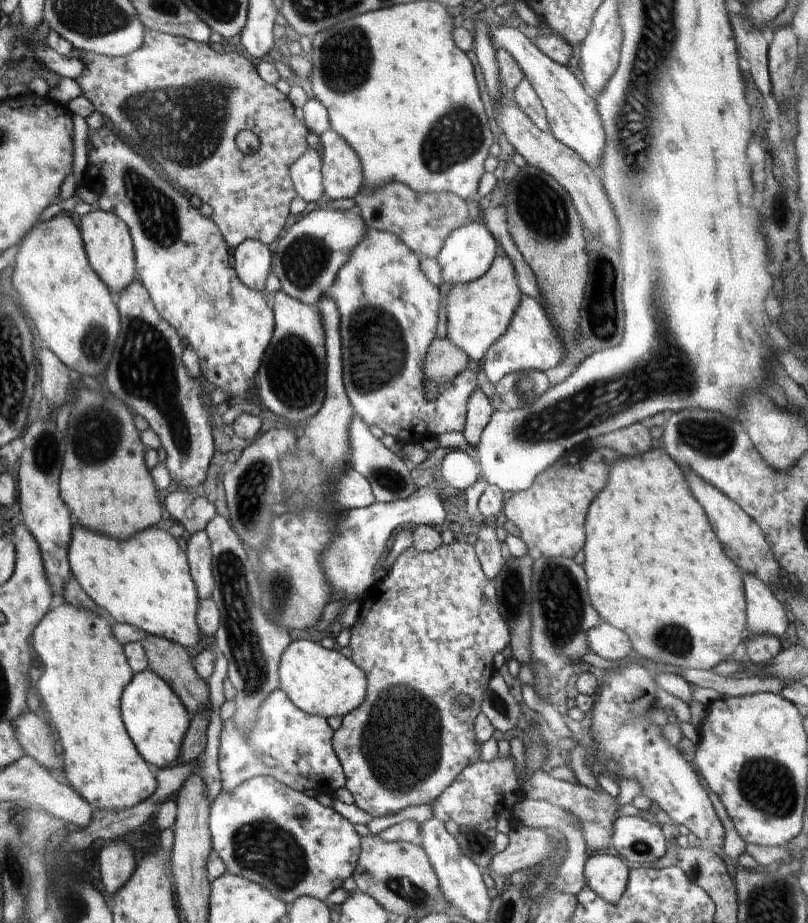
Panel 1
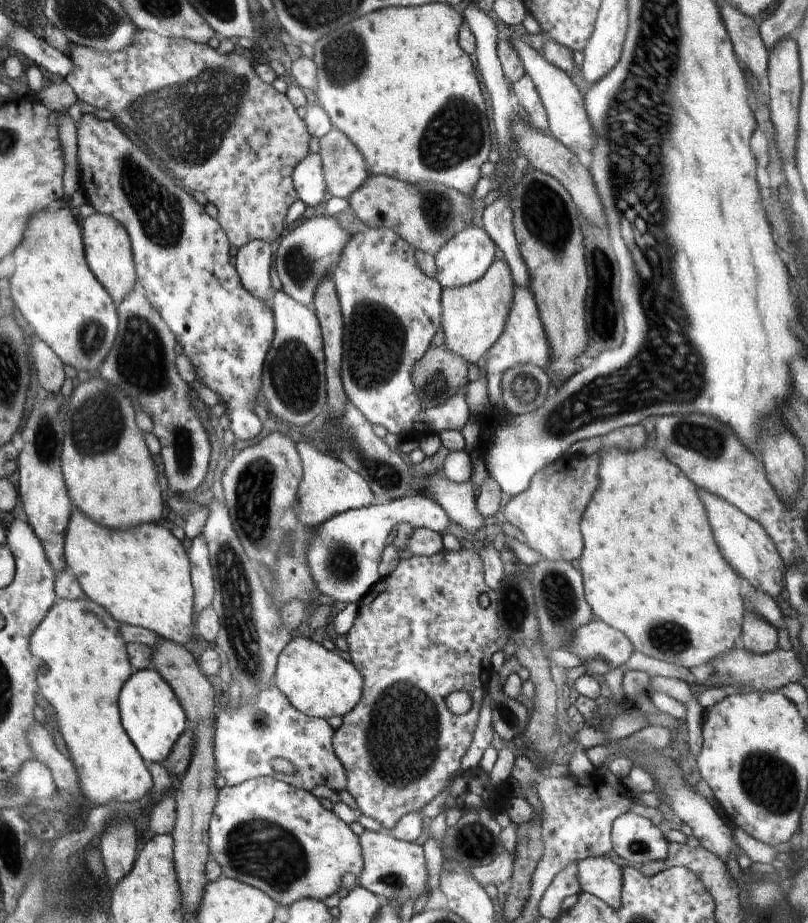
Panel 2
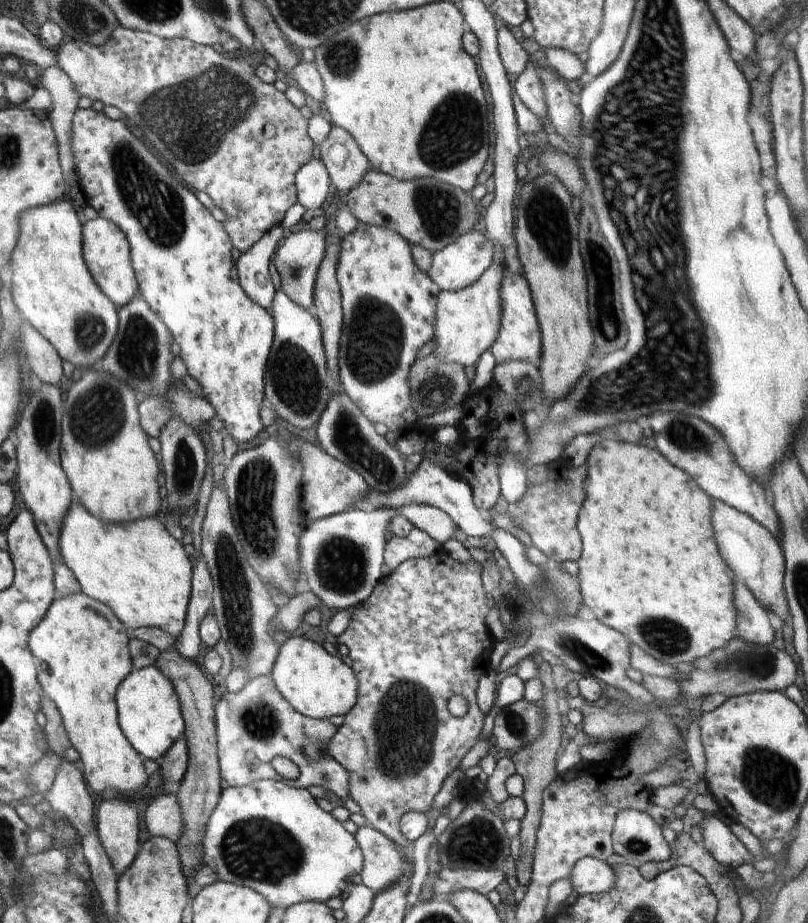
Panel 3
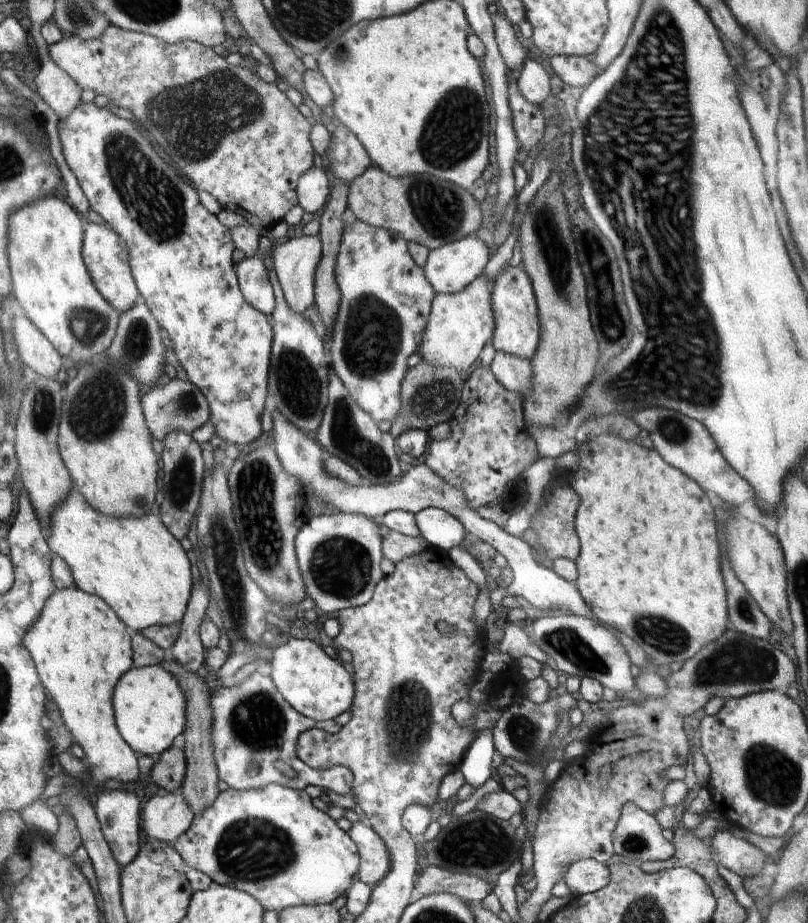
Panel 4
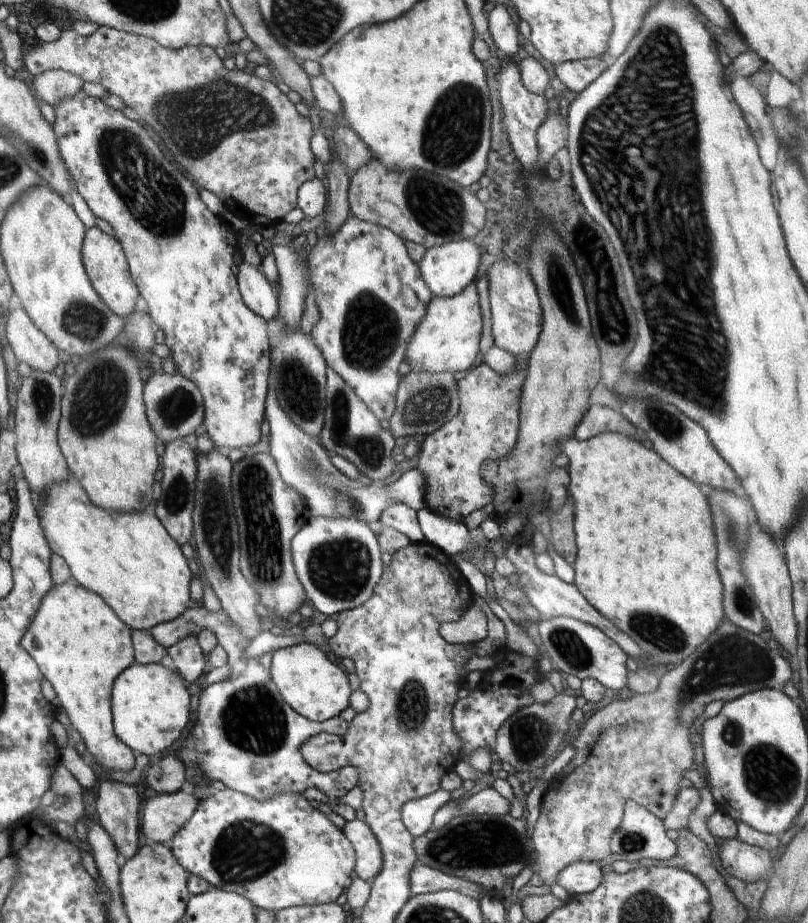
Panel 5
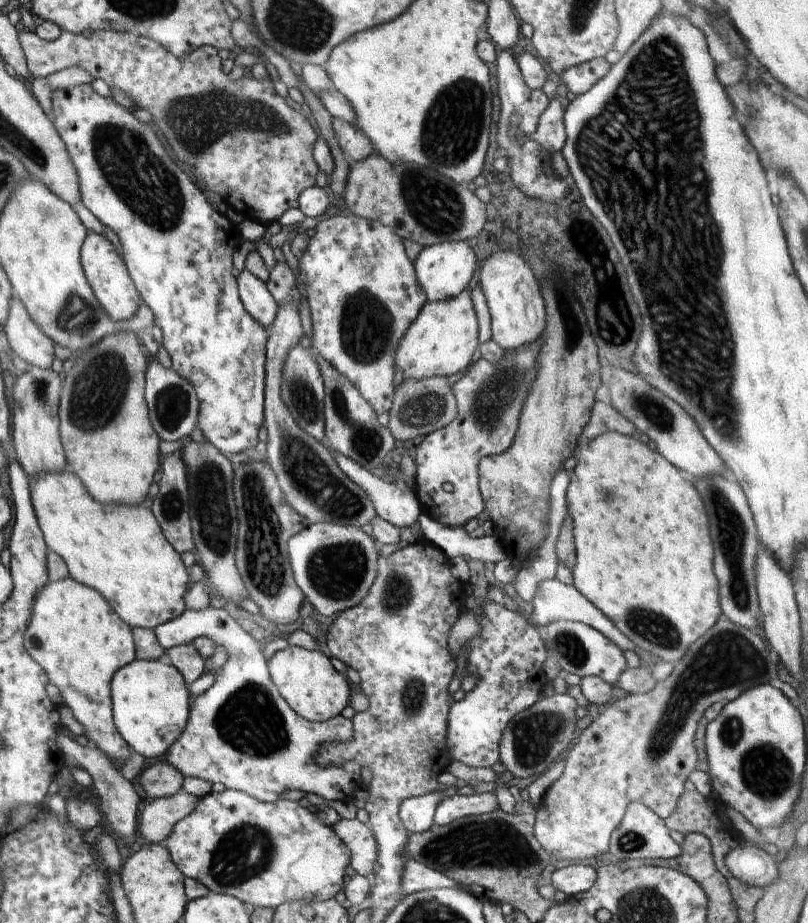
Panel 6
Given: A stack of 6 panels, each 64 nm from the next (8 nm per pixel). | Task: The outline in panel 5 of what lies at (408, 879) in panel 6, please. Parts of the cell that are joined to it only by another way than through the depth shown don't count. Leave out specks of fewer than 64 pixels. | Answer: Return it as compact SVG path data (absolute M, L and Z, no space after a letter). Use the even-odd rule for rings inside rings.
M417 861L414 868L412 868L412 872L410 872L411 896L440 890L462 892L462 894L466 894L466 896L470 896L470 898L478 901L486 894L486 891L480 886L476 886L474 882L450 876L445 872L440 872L440 870L430 868Z

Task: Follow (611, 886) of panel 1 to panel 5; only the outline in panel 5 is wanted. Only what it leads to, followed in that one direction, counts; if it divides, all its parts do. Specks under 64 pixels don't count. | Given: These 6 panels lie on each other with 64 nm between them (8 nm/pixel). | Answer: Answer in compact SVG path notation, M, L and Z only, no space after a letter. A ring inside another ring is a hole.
M574 861L568 864L556 878L556 884L560 884L569 895L588 894L596 890L602 882L602 869L595 862Z

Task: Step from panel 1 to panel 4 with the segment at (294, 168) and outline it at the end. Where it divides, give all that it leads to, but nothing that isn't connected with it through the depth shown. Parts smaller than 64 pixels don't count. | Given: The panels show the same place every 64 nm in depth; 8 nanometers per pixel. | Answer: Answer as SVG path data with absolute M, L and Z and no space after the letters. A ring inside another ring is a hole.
M313 166L298 178L297 199L298 205L304 212L318 212L327 203L330 194L330 180L325 167Z

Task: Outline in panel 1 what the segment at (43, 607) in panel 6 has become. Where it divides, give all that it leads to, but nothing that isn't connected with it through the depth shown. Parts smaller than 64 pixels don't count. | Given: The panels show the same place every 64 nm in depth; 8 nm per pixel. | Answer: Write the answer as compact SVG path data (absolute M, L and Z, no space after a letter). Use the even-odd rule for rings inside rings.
M64 603L47 613L32 637L32 650L40 665L34 688L44 700L44 708L64 746L62 756L66 776L72 789L88 804L92 804L94 810L106 812L132 808L158 788L154 774L148 770L148 764L136 750L121 717L120 698L135 671L131 669L124 646L116 638L112 625L113 621L102 610L92 612L84 610L82 606Z

